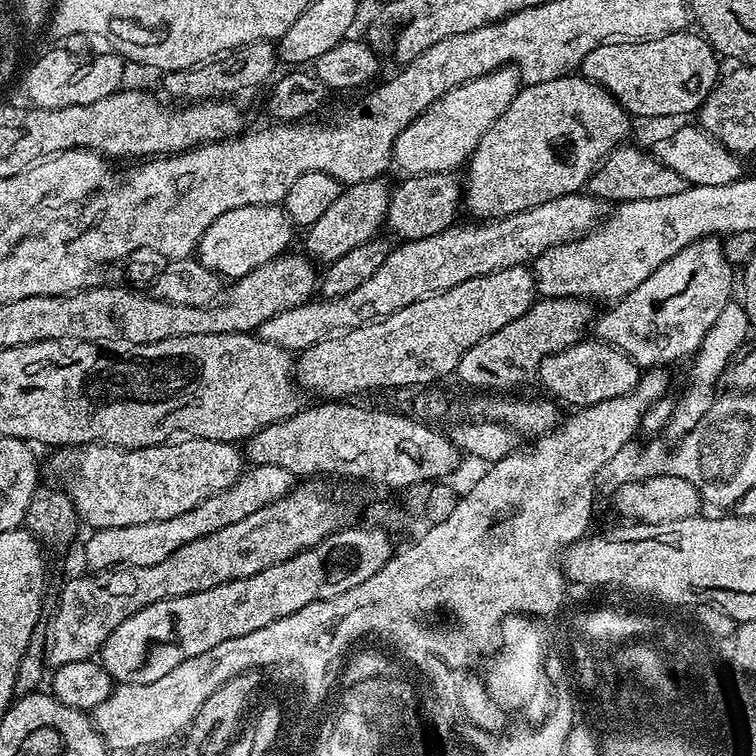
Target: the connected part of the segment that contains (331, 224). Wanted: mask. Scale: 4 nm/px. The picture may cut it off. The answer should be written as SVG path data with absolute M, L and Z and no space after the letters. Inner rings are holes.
M377 178L347 185L337 201L326 210L326 214L322 214L318 222L307 228L305 236L308 237L304 240L303 251L317 261L331 262L342 258L356 246L379 237L388 218L388 207L392 197L392 188L386 181L387 179Z

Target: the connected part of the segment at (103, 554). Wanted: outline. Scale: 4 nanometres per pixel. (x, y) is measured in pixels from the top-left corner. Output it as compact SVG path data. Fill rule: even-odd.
M282 466L249 467L240 481L230 486L217 496L206 498L194 510L186 510L186 514L178 514L178 518L166 518L162 522L146 522L138 526L118 526L117 528L97 528L92 537L84 544L84 560L93 573L107 572L110 568L121 566L154 566L176 550L210 534L222 530L222 526L230 526L234 522L242 522L254 510L262 510L270 502L287 496L294 487L294 478L290 470L282 470Z

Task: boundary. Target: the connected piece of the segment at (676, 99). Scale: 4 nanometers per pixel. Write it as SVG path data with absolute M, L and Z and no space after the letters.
M696 30L666 34L653 40L610 40L602 46L594 46L581 62L579 71L587 80L593 80L627 110L629 117L636 116L688 116L699 113L704 99L712 93L721 75L721 61L716 51Z

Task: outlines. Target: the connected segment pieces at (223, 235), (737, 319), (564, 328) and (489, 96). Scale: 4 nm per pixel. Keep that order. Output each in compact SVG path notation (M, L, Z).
M280 204L262 206L238 206L238 210L229 210L210 225L210 230L202 234L198 259L221 278L239 278L250 274L254 269L270 262L275 256L285 255L292 244L294 225L284 213Z
M736 300L729 301L715 318L714 325L706 332L706 336L699 344L699 349L689 363L691 366L686 390L679 398L675 399L671 417L665 425L664 436L667 441L680 440L706 416L707 410L710 410L710 406L713 405L718 396L716 384L719 385L725 370L745 347L744 342L747 336L751 335L751 332L752 329L749 326L743 305Z
M540 298L530 310L514 322L506 322L502 330L494 330L490 338L482 338L478 346L470 346L458 362L454 376L468 388L481 388L484 394L508 394L511 388L520 388L537 379L540 363L547 356L585 339L584 331L594 324L593 305L587 300L573 298Z
M509 66L494 70L482 78L474 78L470 82L442 94L442 98L438 98L438 102L434 102L422 115L414 118L414 122L410 122L410 126L406 126L406 130L402 130L402 134L394 142L392 159L395 167L400 167L401 173L410 176L425 176L435 172L456 172L459 169L459 164L460 167L467 165L482 134L486 134L486 130L490 130L490 126L494 126L494 122L498 122L498 118L502 118L506 106L510 106L510 102L514 102L521 87L522 81L519 72L515 67Z

